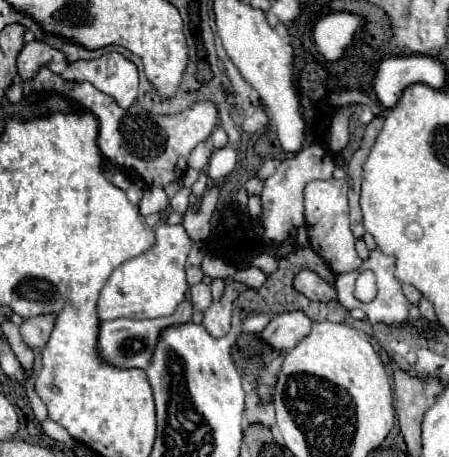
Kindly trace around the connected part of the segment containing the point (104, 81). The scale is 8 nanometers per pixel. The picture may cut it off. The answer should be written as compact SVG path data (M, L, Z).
M115 50L105 52L93 60L69 62L61 76L75 82L91 82L97 90L113 96L121 108L129 108L137 98L137 66Z

